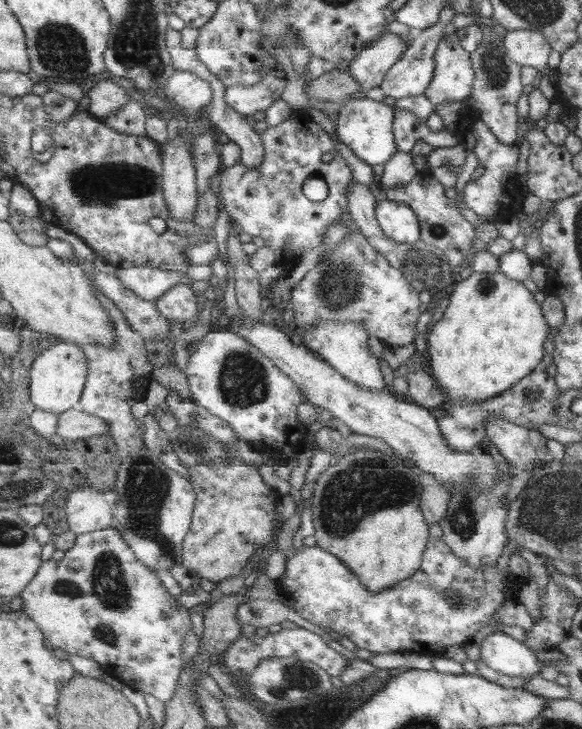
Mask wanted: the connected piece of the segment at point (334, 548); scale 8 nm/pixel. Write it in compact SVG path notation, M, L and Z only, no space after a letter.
M355 450L355 452L347 454L347 456L341 456L341 458L332 460L326 471L315 482L316 487L312 496L312 523L314 524L316 544L328 550L331 554L337 555L350 570L353 570L355 575L359 576L361 583L365 583L365 587L369 588L369 591L373 591L373 593L384 592L386 589L396 586L397 583L413 577L413 574L416 574L420 570L431 534L429 534L429 524L425 521L425 514L421 511L423 493L422 478L417 476L411 468L407 468L395 456L385 456L385 454L379 454L379 452L373 452L373 450Z

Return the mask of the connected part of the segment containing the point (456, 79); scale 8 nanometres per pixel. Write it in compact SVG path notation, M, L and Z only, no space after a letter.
M459 36L446 37L436 50L436 72L424 96L435 107L451 101L463 103L470 95L473 79L469 53L463 50Z

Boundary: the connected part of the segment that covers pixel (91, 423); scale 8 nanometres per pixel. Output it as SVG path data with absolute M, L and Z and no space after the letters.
M74 407L59 415L57 435L67 441L77 441L93 436L111 436L108 422Z

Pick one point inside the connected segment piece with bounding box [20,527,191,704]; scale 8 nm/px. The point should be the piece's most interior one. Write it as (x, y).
(99, 601)

